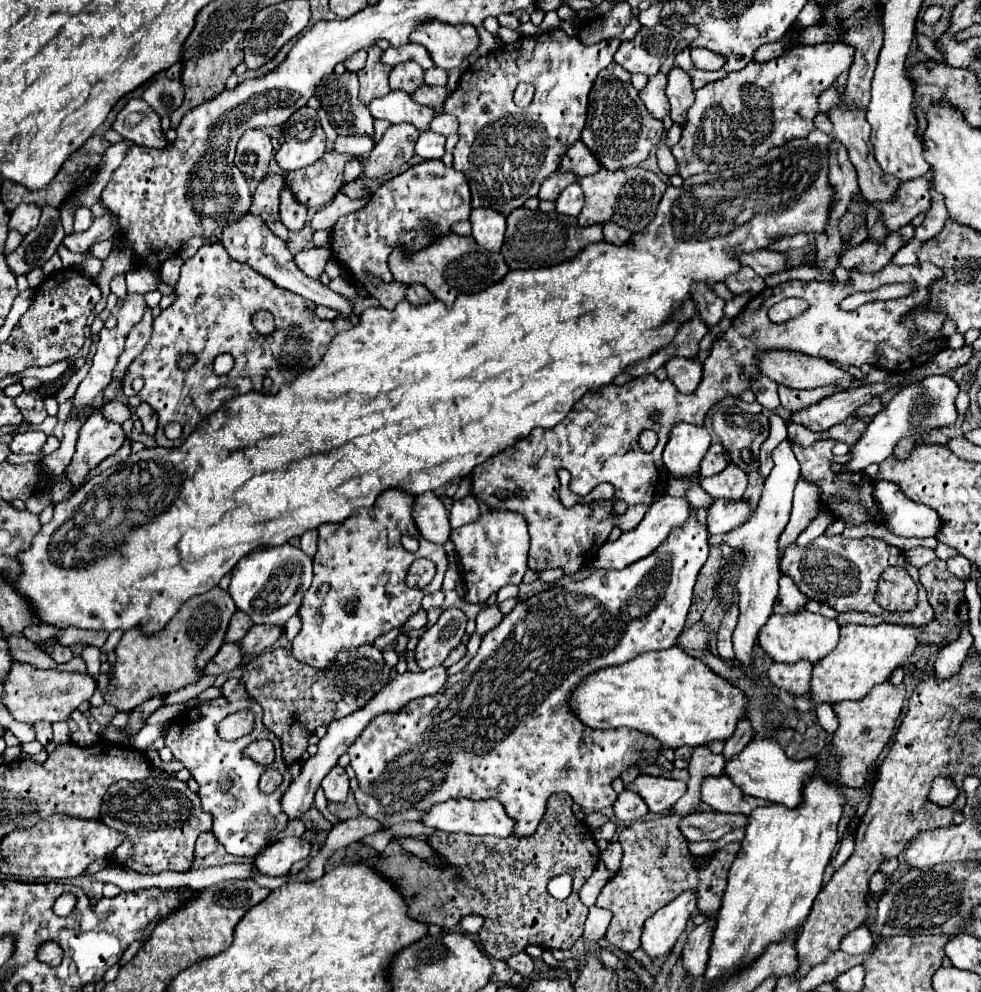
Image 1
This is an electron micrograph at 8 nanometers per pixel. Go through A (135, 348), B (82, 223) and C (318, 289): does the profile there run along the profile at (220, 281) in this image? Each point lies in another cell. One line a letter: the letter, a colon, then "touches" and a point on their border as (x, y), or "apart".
A: touches (142, 350)
B: apart
C: touches (264, 276)

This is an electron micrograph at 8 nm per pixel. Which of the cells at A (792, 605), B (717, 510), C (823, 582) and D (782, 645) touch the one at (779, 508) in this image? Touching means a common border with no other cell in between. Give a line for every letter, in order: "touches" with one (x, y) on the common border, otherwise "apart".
A: touches (777, 592)
B: touches (734, 528)
C: touches (779, 566)
D: touches (761, 627)

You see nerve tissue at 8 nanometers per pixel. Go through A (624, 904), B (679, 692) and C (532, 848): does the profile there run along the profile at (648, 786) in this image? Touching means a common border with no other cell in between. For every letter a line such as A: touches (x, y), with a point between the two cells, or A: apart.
A: touches (682, 794)
B: apart
C: apart

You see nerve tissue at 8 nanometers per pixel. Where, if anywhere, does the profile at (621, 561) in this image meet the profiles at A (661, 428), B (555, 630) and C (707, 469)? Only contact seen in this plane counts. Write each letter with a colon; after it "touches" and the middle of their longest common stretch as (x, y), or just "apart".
A: touches (644, 514)
B: touches (651, 553)
C: apart

